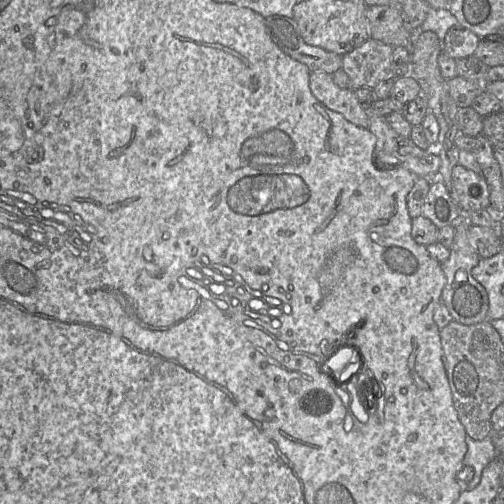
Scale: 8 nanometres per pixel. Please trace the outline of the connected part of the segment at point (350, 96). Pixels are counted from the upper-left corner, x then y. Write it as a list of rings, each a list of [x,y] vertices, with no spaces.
[[[310,72],[309,86],[312,94],[327,108],[343,115],[354,125],[369,129],[370,111],[359,103],[355,90],[340,88],[330,74]]]

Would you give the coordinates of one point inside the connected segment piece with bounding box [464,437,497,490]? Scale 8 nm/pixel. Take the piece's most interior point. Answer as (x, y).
(479, 454)

